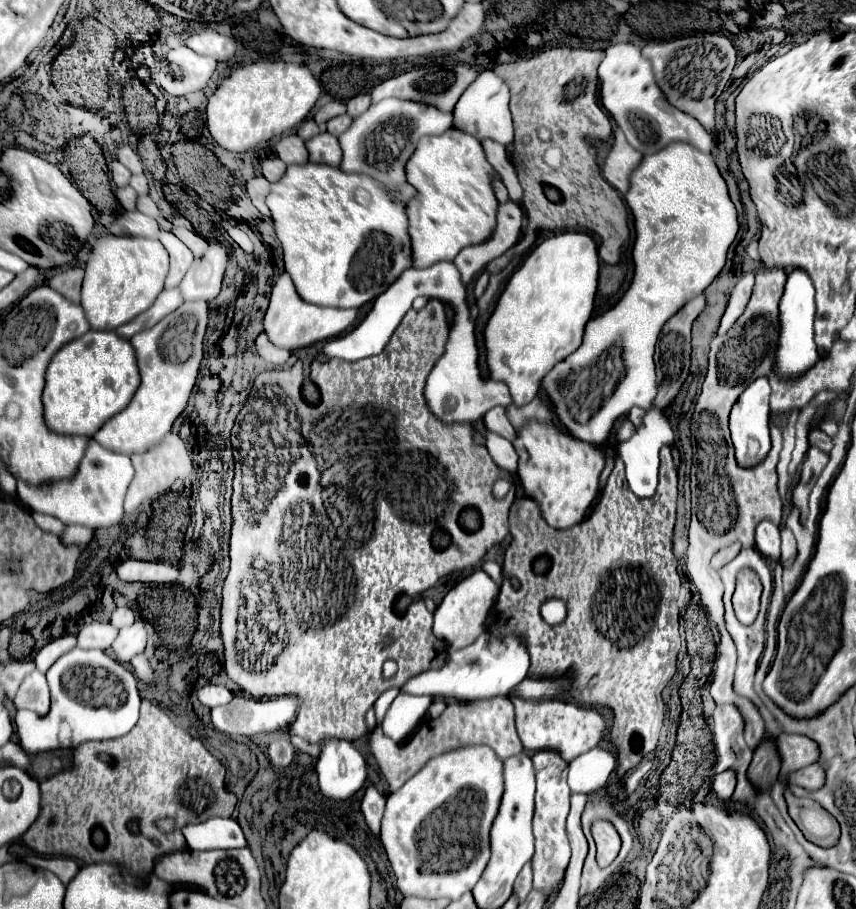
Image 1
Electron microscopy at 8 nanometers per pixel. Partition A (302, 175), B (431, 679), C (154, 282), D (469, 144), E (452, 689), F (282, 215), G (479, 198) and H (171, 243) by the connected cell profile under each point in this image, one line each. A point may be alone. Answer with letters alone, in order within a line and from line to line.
A F
B E
C
D G
H

